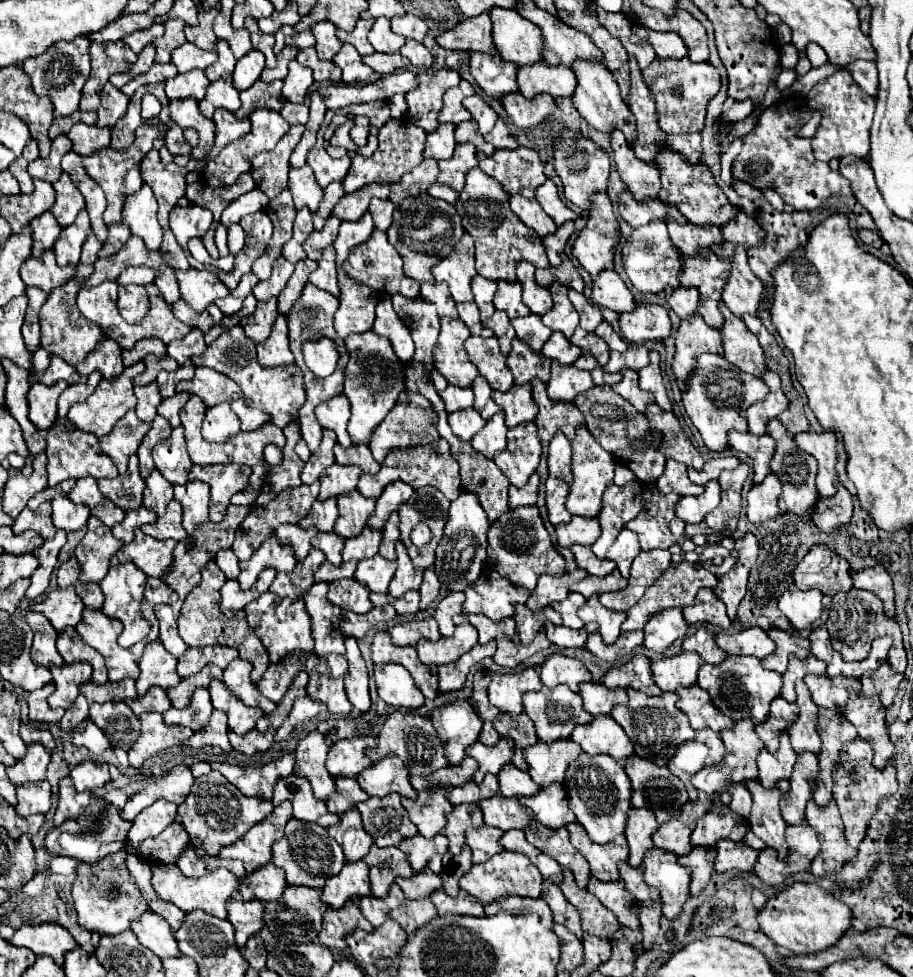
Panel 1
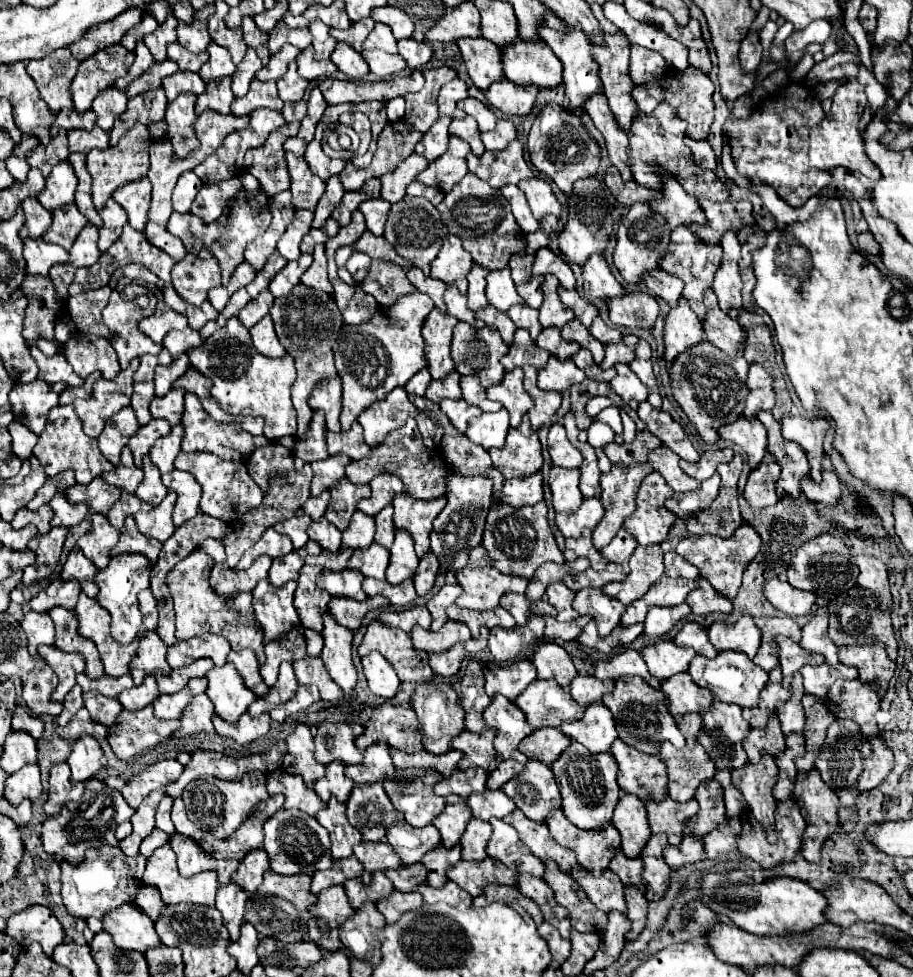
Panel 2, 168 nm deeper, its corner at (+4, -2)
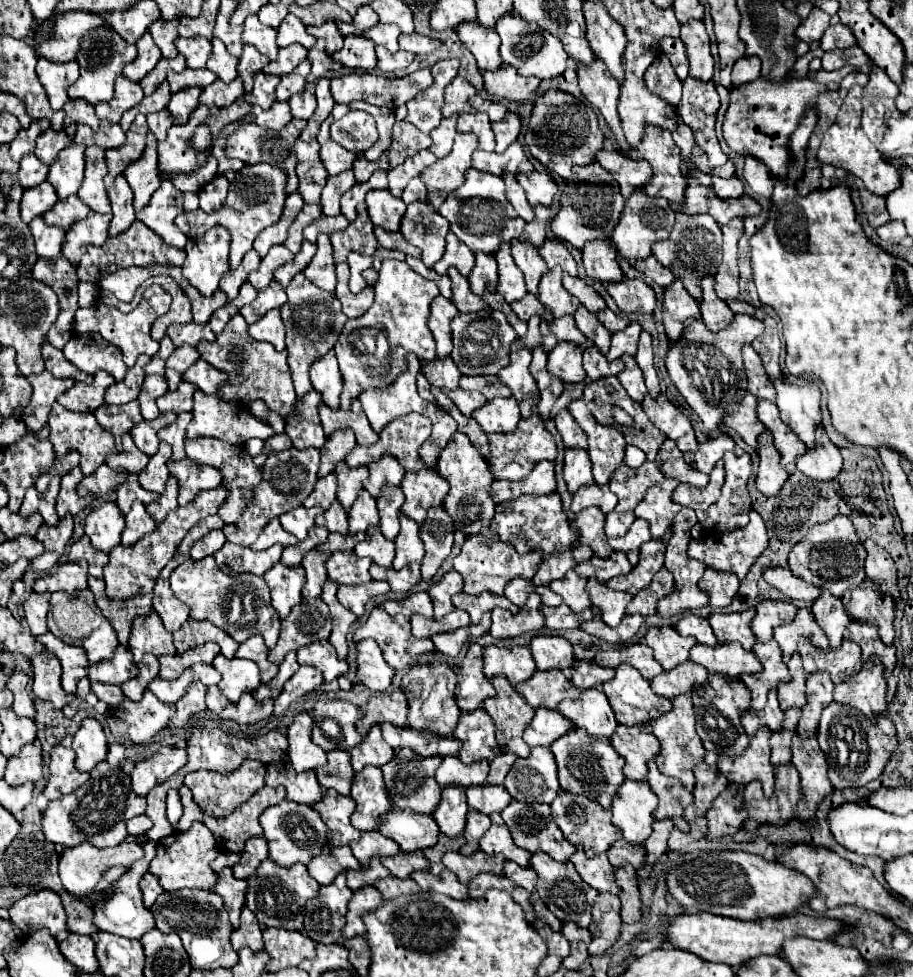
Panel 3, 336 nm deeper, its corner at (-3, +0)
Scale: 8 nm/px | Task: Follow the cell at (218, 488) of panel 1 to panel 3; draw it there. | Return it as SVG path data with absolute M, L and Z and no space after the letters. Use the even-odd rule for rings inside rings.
M199 437L199 439L187 439L185 441L185 453L191 461L197 461L201 465L213 465L223 473L223 481L231 487L231 493L227 497L227 503L221 505L219 509L219 517L225 523L233 523L237 521L237 517L245 511L245 505L249 505L251 497L253 497L253 487L257 485L257 481L261 481L261 471L253 465L251 455L237 445L229 445L225 441L217 441L213 437Z

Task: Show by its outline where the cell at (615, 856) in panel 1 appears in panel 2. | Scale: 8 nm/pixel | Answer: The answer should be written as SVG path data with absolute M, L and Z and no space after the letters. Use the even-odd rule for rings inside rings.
M554 811L554 815L546 819L546 825L550 827L552 837L562 847L570 847L578 855L578 863L594 877L608 869L622 845L622 839L612 825L606 825L598 831L582 831L574 827L562 811Z

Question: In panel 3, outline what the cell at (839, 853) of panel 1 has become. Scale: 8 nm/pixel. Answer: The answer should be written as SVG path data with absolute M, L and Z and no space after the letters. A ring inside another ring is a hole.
M797 733L793 737L793 765L799 769L801 775L801 789L805 791L805 799L801 805L805 805L803 811L799 811L801 819L807 821L815 815L817 805L833 791L827 779L827 761L825 753L821 753L817 745L817 737L801 739Z

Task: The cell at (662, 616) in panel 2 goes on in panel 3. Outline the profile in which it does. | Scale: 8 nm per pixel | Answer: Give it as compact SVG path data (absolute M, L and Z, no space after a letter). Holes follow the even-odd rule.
M683 507L675 519L673 519L673 525L671 525L671 539L667 543L667 551L665 551L665 567L673 573L675 577L675 591L669 593L669 597L663 597L659 603L657 603L657 613L661 615L677 615L677 613L683 613L687 609L695 609L695 607L703 607L709 603L709 595L699 589L697 581L703 577L707 565L699 559L691 559L687 557L687 549L689 549L689 543L691 543L691 535L687 535L691 531L691 527L697 523L697 517L695 517L695 511L689 509L689 507Z

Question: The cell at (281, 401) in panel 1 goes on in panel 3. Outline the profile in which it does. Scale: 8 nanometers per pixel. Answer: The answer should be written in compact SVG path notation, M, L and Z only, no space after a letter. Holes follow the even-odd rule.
M235 315L225 325L221 335L217 335L217 339L213 343L209 343L205 339L199 341L197 349L201 353L201 359L205 359L209 365L215 365L221 371L227 371L229 377L235 377L239 373L247 377L247 381L239 387L223 385L221 387L221 399L223 401L247 407L249 401L263 399L271 411L277 411L283 417L287 417L289 411L293 411L293 403L295 403L297 395L295 395L295 389L293 389L293 379L291 379L291 373L289 373L289 365L287 365L287 351L279 353L269 343L253 341L247 333L247 321L243 319L243 315Z

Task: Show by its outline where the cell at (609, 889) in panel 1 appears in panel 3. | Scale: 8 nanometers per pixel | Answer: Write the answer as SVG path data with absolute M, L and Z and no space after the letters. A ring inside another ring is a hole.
M577 847L577 851L571 855L569 861L575 865L577 873L587 885L597 889L599 893L607 891L607 893L617 895L617 883L613 883L613 867L605 855L587 857L585 851Z

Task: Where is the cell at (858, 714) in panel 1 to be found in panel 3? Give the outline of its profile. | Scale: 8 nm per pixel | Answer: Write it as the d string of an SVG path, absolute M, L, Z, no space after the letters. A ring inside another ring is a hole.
M871 657L855 675L835 687L835 701L853 705L855 709L861 709L861 713L885 715L885 691L887 683L883 677L883 663L877 657Z

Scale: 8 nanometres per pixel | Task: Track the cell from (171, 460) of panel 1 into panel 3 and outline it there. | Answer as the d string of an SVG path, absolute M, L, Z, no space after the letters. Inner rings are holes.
M179 413L177 419L171 425L167 425L165 429L161 429L157 433L161 441L165 441L165 443L169 443L173 447L171 459L183 459L185 457L183 441L185 441L185 431L187 431L189 421L191 421L191 413Z

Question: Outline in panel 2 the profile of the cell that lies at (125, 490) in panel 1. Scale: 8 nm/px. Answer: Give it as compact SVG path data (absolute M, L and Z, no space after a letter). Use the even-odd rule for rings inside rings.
M128 447L122 451L122 461L120 465L116 467L114 473L106 473L102 475L102 479L110 485L116 485L128 493L134 493L136 487L142 483L142 469L134 467L134 461L132 461L132 453L128 451Z

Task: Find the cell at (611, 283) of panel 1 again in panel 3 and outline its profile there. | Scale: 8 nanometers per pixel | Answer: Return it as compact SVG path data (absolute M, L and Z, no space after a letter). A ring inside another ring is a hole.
M609 239L587 241L583 247L583 265L591 279L617 281L623 279L623 271L617 263L617 249Z

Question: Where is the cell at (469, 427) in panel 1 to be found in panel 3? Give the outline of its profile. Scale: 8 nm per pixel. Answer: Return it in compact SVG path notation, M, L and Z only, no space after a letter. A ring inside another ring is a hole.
M445 389L445 393L447 393L447 397L457 405L457 409L463 413L463 415L471 415L473 413L473 409L477 409L477 407L481 407L483 403L485 403L485 397L481 395L481 393L477 393L477 391L465 391L465 389Z

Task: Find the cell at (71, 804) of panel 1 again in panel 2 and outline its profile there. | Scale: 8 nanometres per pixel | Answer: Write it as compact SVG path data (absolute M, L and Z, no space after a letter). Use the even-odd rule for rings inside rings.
M66 763L54 765L50 771L50 789L48 789L48 801L44 803L44 811L48 817L58 815L60 809L70 803L78 801L84 793L84 785L72 785L70 783L70 767Z

